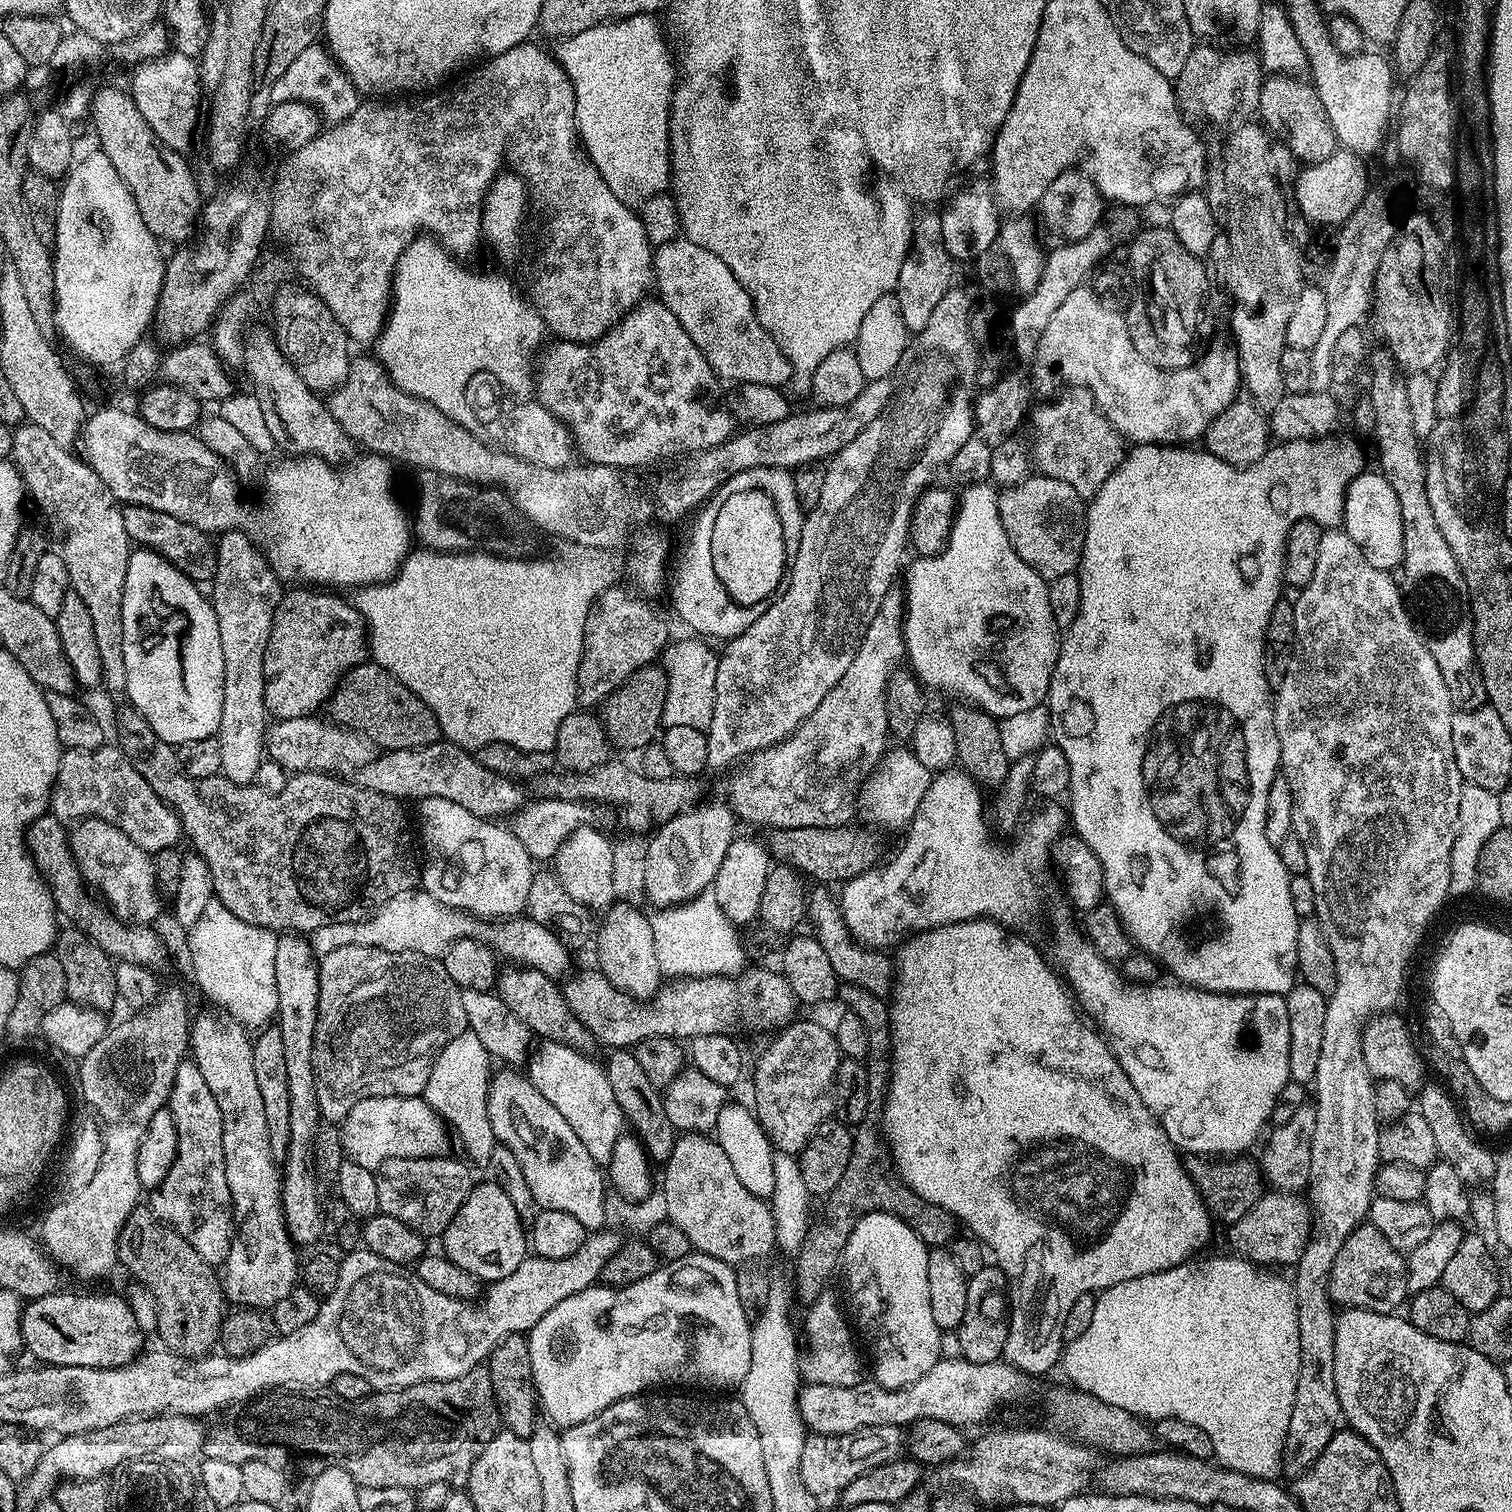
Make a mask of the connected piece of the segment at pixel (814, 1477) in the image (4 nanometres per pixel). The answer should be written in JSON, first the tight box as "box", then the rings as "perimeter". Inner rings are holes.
{"box":[802,1424,905,1498],"perimeter":[[[895,1424],[863,1428],[841,1436],[809,1435],[802,1452],[802,1482],[806,1482],[806,1490],[810,1490],[813,1498],[828,1496],[831,1492],[832,1495],[838,1494],[850,1486],[854,1478],[897,1459],[901,1455],[900,1447],[902,1450],[905,1444],[905,1433]]]}

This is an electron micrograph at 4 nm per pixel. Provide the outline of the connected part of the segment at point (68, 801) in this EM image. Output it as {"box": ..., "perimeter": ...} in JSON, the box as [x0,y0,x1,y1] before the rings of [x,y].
{"box":[50,746,168,854],"perimeter":[[[116,746],[95,748],[93,752],[65,751],[60,758],[56,780],[52,783],[50,812],[65,822],[79,822],[89,817],[105,820],[126,835],[136,836],[134,842],[140,840],[137,845],[149,854],[166,850],[164,844],[168,844],[164,803]]]}

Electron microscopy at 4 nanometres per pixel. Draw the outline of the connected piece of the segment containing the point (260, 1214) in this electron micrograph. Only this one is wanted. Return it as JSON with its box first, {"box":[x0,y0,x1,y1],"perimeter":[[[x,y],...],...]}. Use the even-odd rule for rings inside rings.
{"box":[190,1010,298,1310],"perimeter":[[[210,1010],[198,1015],[191,1021],[190,1031],[190,1056],[195,1060],[198,1070],[202,1070],[202,1078],[206,1078],[206,1086],[210,1086],[210,1094],[214,1094],[214,1102],[218,1102],[218,1110],[222,1110],[222,1154],[225,1155],[225,1176],[228,1183],[228,1199],[232,1206],[234,1217],[234,1235],[232,1245],[228,1247],[228,1256],[222,1265],[222,1283],[227,1303],[241,1308],[259,1308],[270,1310],[278,1302],[278,1298],[286,1298],[290,1290],[298,1284],[298,1260],[296,1264],[296,1252],[291,1238],[288,1237],[288,1227],[284,1221],[282,1210],[282,1198],[280,1197],[280,1181],[282,1179],[281,1169],[278,1162],[273,1158],[270,1150],[270,1130],[266,1127],[266,1106],[262,1106],[262,1093],[258,1091],[258,1081],[254,1079],[254,1058],[252,1057],[252,1040],[245,1027],[234,1018],[219,1011]]]}

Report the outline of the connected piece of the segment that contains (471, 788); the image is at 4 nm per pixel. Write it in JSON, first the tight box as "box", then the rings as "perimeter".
{"box":[362,742,518,818],"perimeter":[[[437,742],[425,748],[385,751],[363,769],[362,776],[363,787],[383,796],[392,796],[398,802],[446,798],[449,802],[458,802],[458,806],[466,806],[470,814],[485,818],[507,817],[518,807],[517,801],[512,801],[516,788],[507,775],[491,772],[476,760],[469,749],[447,742]]]}

